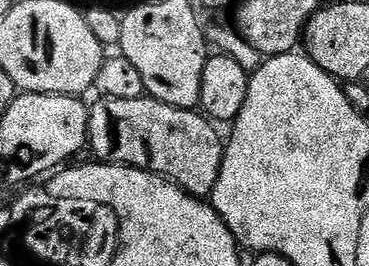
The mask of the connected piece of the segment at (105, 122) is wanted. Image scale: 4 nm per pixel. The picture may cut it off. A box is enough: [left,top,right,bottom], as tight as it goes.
[88,98,225,197]

